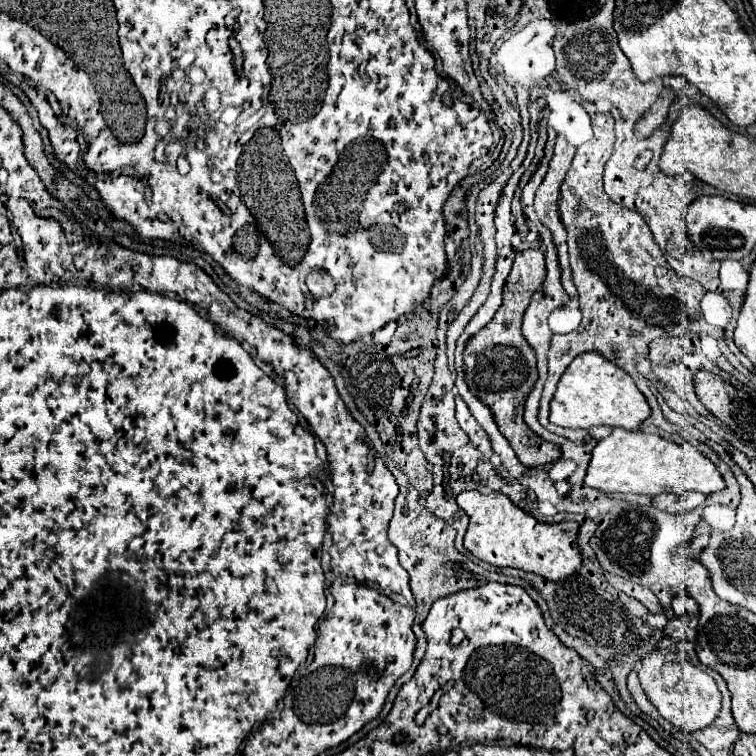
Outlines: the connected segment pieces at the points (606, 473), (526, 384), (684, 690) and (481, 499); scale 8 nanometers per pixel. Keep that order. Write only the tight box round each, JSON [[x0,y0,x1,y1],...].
[[584,428,726,498],[464,250,562,468],[638,650,722,734],[458,492,582,580]]

